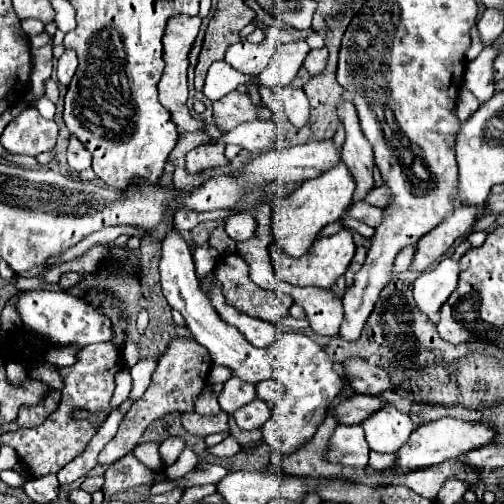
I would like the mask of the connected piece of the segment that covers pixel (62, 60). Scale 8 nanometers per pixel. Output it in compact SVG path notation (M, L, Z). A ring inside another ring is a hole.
M66 50L60 58L58 58L58 66L56 66L56 78L60 84L68 86L74 72L76 72L76 66L78 66L78 60L76 60L76 52L72 50ZM62 72L62 74L60 74Z

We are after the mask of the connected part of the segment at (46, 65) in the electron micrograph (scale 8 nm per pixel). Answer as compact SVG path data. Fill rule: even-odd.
M52 44L44 48L31 49L32 52L32 74L30 82L35 97L38 98L45 93L44 82L51 77L52 73Z

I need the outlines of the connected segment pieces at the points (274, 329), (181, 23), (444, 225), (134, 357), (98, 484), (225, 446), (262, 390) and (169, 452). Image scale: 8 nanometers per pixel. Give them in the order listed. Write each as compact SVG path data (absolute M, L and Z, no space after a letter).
M216 286L216 288L212 290L212 294L210 294L210 302L212 302L212 306L216 308L216 312L218 312L228 324L236 326L236 328L244 334L244 338L246 338L248 342L252 342L254 346L258 346L258 348L268 348L268 344L272 344L272 340L276 340L276 336L278 336L278 326L276 326L276 324L268 324L268 322L256 320L256 318L252 318L252 316L236 310L236 308L228 306L228 304L224 302L224 296L222 296L222 292L220 292L218 286Z
M172 16L172 20L168 20L166 24L166 32L164 32L164 74L162 80L158 84L158 92L160 92L160 102L170 110L172 120L176 122L180 132L194 132L204 127L204 122L190 116L190 110L186 106L188 100L188 80L186 80L186 68L188 68L188 52L192 48L192 42L196 40L200 30L200 16Z
M484 206L456 208L432 232L424 234L416 242L416 252L412 258L412 270L424 272L426 268L430 268L462 234L470 232L470 228L476 222L480 212L484 212Z
M127 340L125 348L122 351L122 357L123 357L124 365L126 367L131 368L132 366L134 366L134 364L136 364L136 362L139 359L138 343L133 340L130 340L128 342Z
M86 476L80 488L86 490L86 492L90 492L90 494L94 494L94 492L98 492L98 490L102 488L102 484L104 484L104 478L102 478L102 476L98 476L98 478L94 478L94 476Z
M230 434L224 442L212 446L212 448L208 448L208 450L210 450L210 454L214 454L214 456L226 458L226 456L234 456L234 454L238 454L238 452L240 452L240 444L238 444L238 440Z
M264 380L256 384L256 396L262 398L264 402L268 402L270 406L276 404L276 400L280 400L282 396L282 386L276 384L274 380Z
M170 437L160 445L160 457L166 467L172 465L186 447L184 440L180 437Z

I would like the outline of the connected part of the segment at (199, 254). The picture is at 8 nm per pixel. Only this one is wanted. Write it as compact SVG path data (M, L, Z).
M198 246L194 250L194 266L196 266L198 278L202 278L208 272L212 272L212 268L216 266L218 260L220 260L220 254L214 248L210 248L210 246Z

